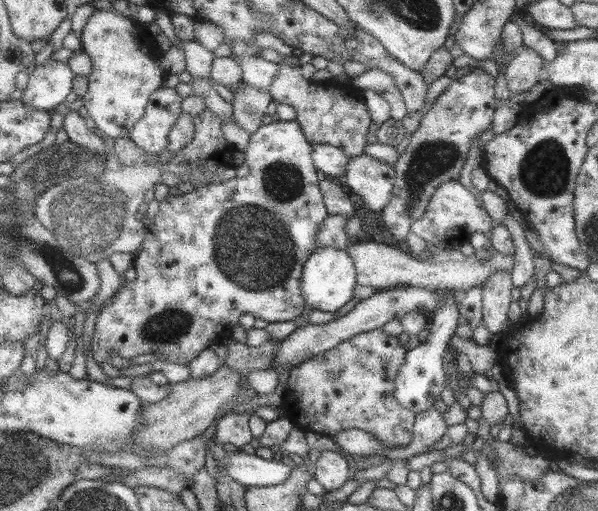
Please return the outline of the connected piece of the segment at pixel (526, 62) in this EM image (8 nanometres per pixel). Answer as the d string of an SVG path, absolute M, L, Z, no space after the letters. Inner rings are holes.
M522 47L506 62L504 77L511 95L530 92L542 80L544 60L533 50Z

